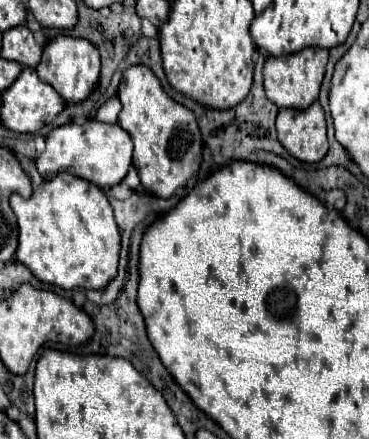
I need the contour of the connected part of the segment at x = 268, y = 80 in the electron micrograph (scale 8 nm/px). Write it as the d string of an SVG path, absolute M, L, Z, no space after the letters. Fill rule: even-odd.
M321 47L303 49L299 53L287 55L287 57L269 57L265 61L265 69L263 69L267 97L277 107L307 109L319 97L319 87L321 87L321 81L325 75L327 59L329 59L329 49L321 49Z

